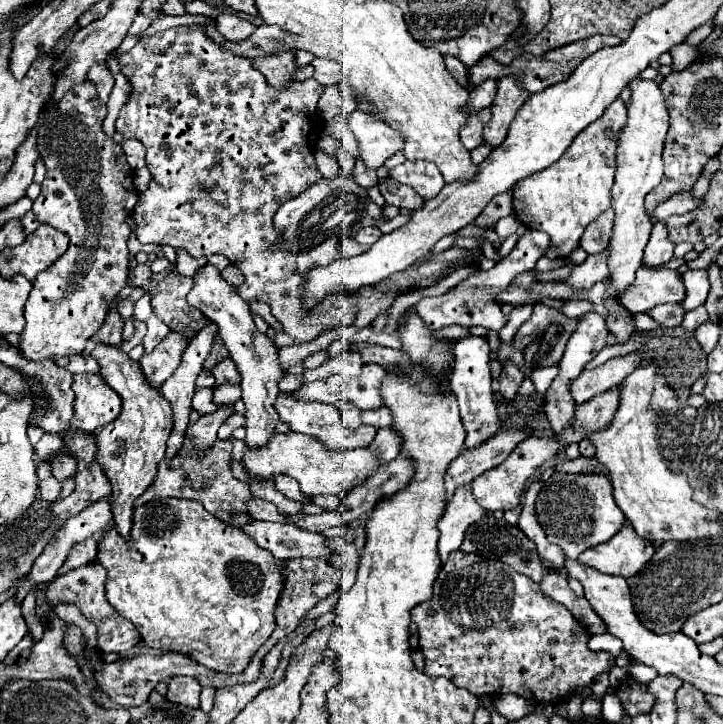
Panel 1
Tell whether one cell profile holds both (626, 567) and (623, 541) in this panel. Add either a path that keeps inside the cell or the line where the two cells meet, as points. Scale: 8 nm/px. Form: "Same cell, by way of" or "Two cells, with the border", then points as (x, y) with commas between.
Same cell, by way of (631, 556)

